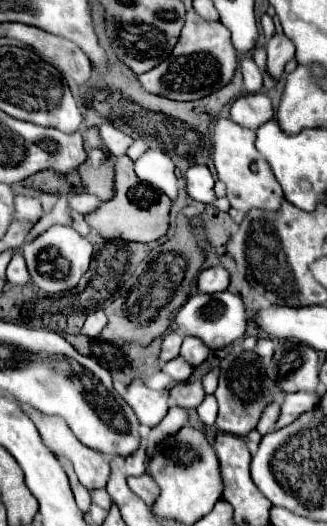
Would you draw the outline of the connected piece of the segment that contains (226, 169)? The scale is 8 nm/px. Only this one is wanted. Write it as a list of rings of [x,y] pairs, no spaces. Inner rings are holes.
[[[215,119],[213,123],[213,161],[221,181],[227,185],[227,199],[231,207],[239,211],[263,209],[263,211],[279,211],[283,203],[283,189],[273,177],[267,161],[257,153],[255,147],[255,131],[245,129],[231,119]]]

